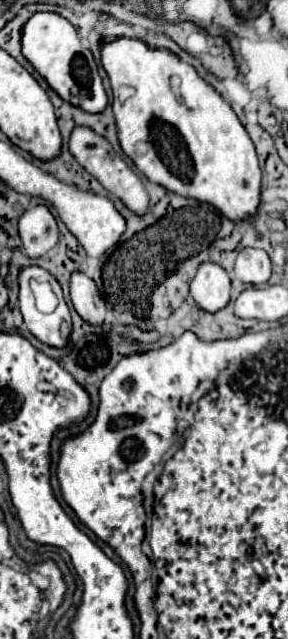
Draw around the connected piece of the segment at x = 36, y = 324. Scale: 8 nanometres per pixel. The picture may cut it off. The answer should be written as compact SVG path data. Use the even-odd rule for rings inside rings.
M30 265L30 267L24 267L20 273L18 273L18 285L20 285L20 291L18 291L18 305L20 305L20 311L22 311L22 317L24 317L24 323L28 327L28 331L40 339L42 343L46 345L52 345L52 347L64 347L66 341L68 341L68 335L72 331L72 321L70 321L70 309L64 301L64 295L62 295L62 289L58 287L58 283L54 281L54 277L38 267L38 265ZM30 279L38 279L38 281L50 281L54 285L54 291L58 293L60 297L60 303L58 303L58 309L54 313L40 313L36 309L36 303L34 303L34 295L30 291Z

